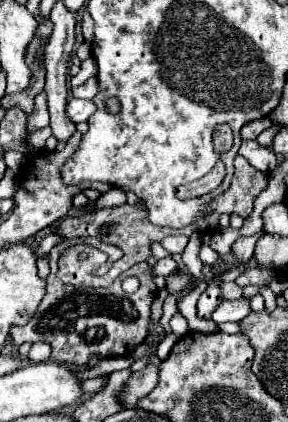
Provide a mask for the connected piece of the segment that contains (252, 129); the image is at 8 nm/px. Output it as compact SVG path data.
M266 116L266 118L260 118L260 120L252 120L252 122L248 122L248 124L242 126L240 136L242 136L244 140L254 140L260 132L264 132L266 128L270 128L270 124L272 124L272 120L270 120L268 116Z

